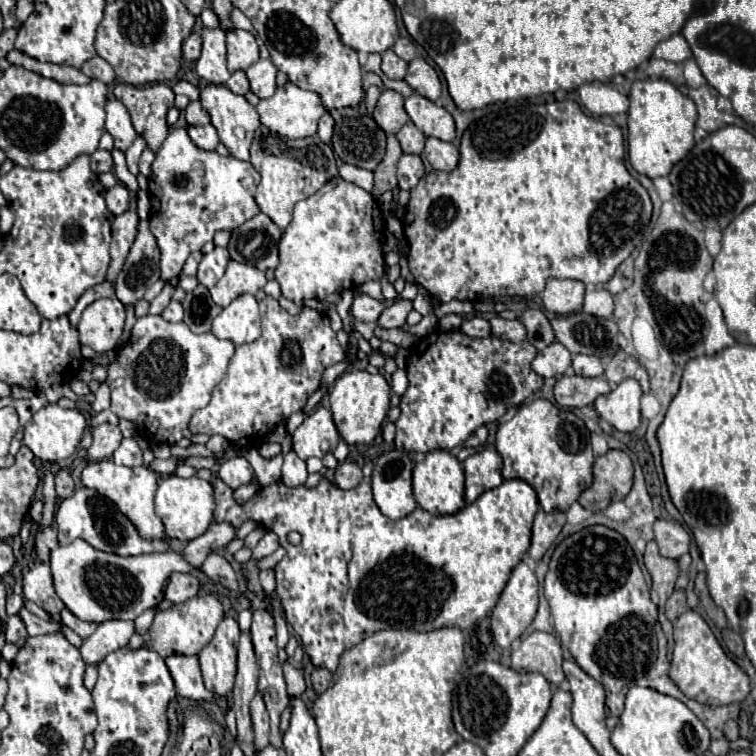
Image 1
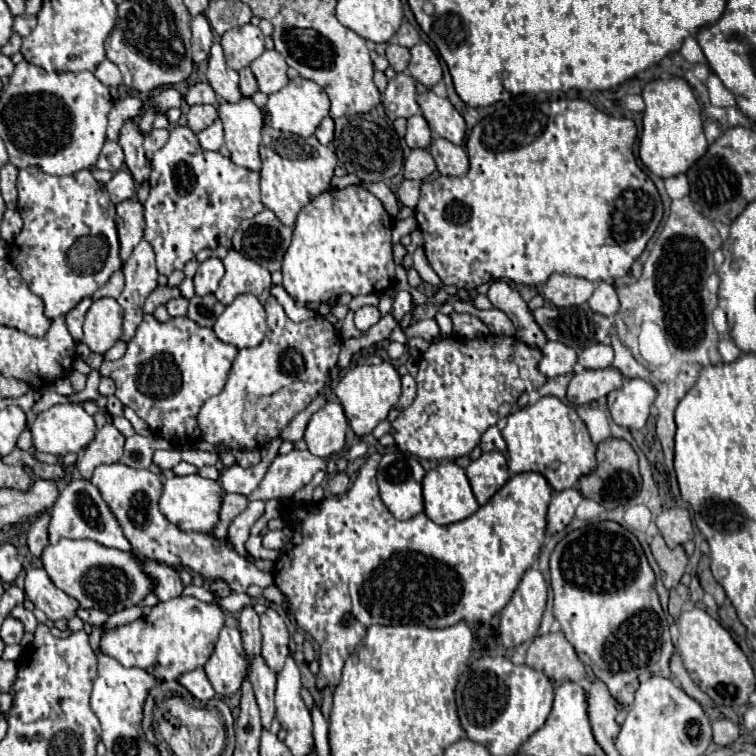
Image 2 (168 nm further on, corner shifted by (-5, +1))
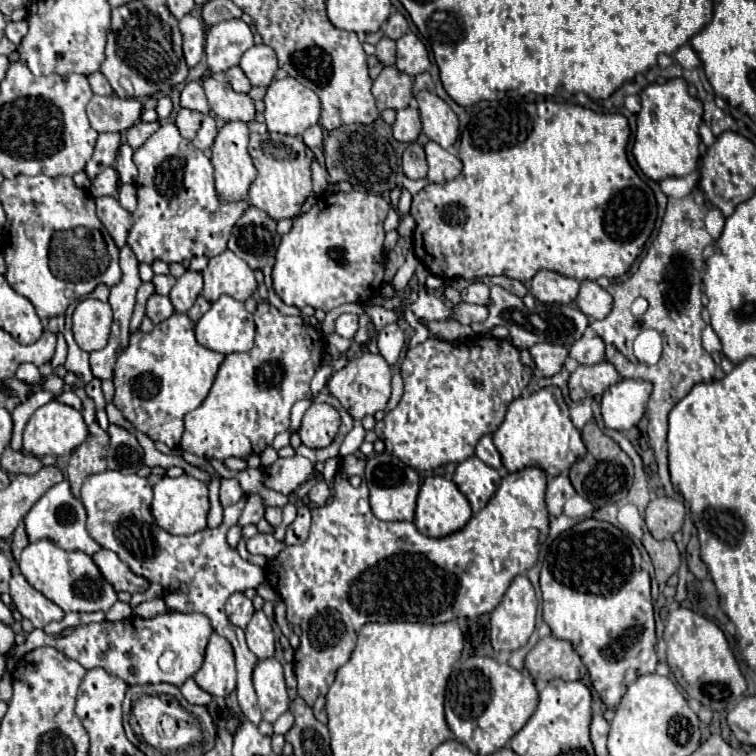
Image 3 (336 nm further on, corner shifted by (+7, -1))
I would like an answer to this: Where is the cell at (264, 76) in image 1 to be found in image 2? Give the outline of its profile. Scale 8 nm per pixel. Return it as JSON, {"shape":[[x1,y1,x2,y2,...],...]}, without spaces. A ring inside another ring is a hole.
{"shape":[[264,50,264,54,250,64,250,68,258,80,260,90,266,94,278,92,282,86,288,84,286,60,276,50]]}

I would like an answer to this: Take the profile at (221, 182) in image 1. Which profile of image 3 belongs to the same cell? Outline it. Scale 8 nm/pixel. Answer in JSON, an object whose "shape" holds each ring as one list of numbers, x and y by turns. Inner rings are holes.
{"shape":[[162,124,160,130,152,134,146,140,146,144,134,152,134,160,140,172,136,180,138,208,132,214,134,226,128,234,128,246,134,250,136,258,146,264,154,264,156,260,172,264,172,262,190,260,192,256,198,256,198,254,212,258,224,252,230,230,248,208,248,202,246,200,222,202,218,198,218,192,214,186,214,166,210,158,206,158,198,148,192,148,192,144,180,136,174,124]]}

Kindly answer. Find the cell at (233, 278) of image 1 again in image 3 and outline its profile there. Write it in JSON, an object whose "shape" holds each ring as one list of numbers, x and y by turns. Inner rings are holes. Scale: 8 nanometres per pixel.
{"shape":[[228,250,210,258,208,268,202,270,202,276,202,296,208,302,216,302,222,294,228,294,236,300,246,300,256,290,254,272,248,268,248,264,244,264,244,260]]}

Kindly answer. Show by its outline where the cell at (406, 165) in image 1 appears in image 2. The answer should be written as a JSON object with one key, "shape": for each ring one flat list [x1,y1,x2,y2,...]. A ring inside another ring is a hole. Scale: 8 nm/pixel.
{"shape":[[424,148,412,150,404,162,404,176,410,180,424,180,434,170,436,170,436,164,434,164,430,152]]}

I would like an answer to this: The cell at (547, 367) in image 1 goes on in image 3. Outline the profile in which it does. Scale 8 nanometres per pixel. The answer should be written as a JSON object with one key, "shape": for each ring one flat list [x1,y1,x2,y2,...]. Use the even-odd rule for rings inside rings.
{"shape":[[534,344,530,348,530,354,532,354,530,364,532,374,536,378,550,378,562,370,568,350,558,344]]}

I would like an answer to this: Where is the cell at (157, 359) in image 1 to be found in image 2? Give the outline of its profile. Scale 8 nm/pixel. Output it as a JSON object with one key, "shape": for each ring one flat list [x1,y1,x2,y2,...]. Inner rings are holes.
{"shape":[[146,314,142,324,136,330,136,336,128,342,124,358,120,358,118,362,102,362,100,374,102,376,110,376,114,380,118,400,122,404,130,406,150,426,154,436,166,438,166,440,176,442,176,444,182,444,188,438,196,440,200,436,200,428,196,424,196,416,198,416,202,404,210,396,222,392,236,354,238,354,236,346,220,342,214,336,212,328,204,328,204,326,192,322,188,316,170,318,168,322,162,324,154,316]]}

